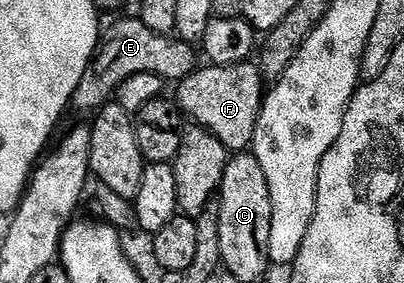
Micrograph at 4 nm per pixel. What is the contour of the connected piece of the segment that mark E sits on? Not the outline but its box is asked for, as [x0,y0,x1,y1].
[74,18,197,113]

